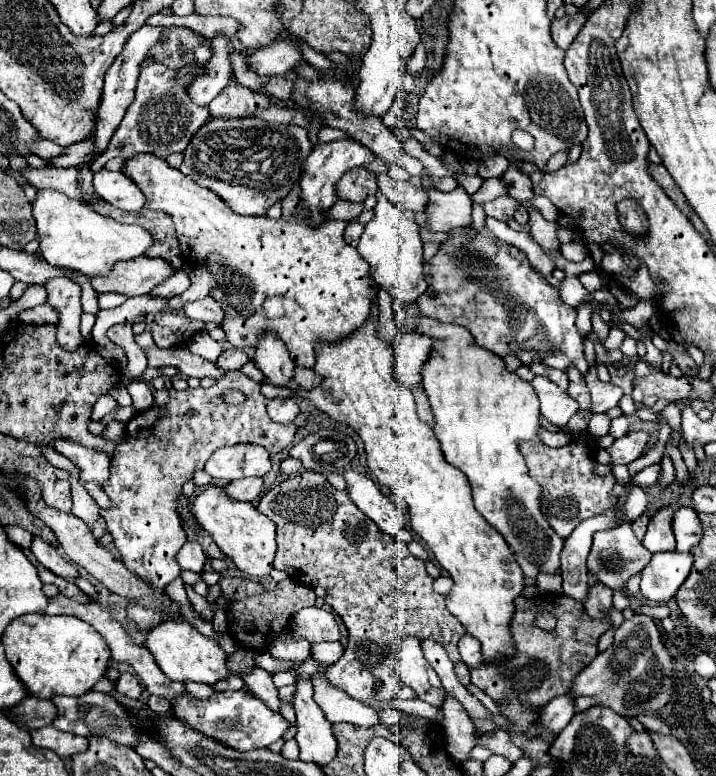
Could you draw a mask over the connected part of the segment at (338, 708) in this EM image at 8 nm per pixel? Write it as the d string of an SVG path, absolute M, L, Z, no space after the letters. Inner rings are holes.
M314 676L314 690L320 708L330 722L352 722L358 726L378 726L382 724L378 712L358 700L352 700L346 692L324 682L324 676Z

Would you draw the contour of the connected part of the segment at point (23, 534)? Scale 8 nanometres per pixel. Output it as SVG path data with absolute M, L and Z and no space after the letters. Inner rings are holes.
M4 526L4 532L20 548L28 548L32 542L32 534L20 526Z

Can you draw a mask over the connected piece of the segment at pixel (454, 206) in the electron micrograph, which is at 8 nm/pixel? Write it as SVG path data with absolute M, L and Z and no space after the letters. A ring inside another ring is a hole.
M462 186L452 192L428 190L428 196L426 216L432 232L450 232L454 228L472 226L472 200Z

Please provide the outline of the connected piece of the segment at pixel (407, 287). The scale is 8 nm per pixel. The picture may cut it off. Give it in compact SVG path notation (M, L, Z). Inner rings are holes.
M376 192L376 206L374 206L374 218L364 226L364 234L358 242L358 252L370 262L372 266L372 278L380 288L386 288L392 294L392 300L400 300L402 304L416 302L420 294L426 292L426 280L422 274L422 240L420 240L420 228L414 220L408 220L396 204L392 204L382 192Z

